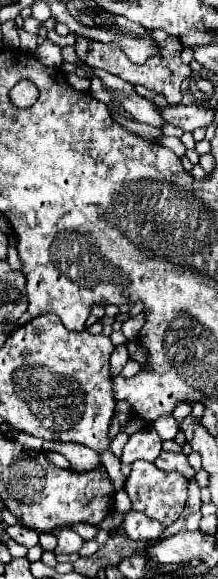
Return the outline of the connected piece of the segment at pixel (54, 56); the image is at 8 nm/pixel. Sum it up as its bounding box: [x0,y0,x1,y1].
[34,39,62,69]

